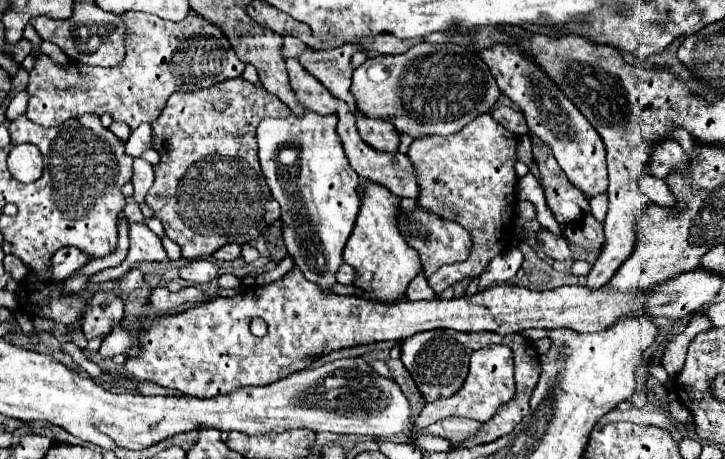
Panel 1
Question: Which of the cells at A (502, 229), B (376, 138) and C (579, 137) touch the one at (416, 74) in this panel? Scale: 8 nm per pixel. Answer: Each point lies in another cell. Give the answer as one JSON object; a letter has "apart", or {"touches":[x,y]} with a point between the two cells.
{"A":{"touches":[452,133]},"B":{"touches":[382,119]},"C":{"touches":[490,71]}}

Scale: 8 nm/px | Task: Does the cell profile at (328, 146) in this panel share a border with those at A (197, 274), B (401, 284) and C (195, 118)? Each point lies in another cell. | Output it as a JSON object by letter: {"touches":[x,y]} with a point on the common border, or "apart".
{"A":"apart","B":{"touches":[351,231]},"C":{"touches":[260,164]}}

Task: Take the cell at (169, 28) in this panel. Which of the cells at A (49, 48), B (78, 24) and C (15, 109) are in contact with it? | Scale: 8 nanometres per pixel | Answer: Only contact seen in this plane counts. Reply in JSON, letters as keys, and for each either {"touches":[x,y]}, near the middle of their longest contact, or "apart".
{"A":{"touches":[54,61]},"B":{"touches":[125,50]},"C":{"touches":[27,101]}}

